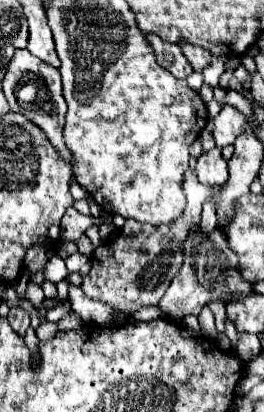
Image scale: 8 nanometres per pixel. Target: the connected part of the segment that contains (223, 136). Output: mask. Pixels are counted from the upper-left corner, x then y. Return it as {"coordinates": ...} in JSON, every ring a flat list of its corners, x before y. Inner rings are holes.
{"coordinates":[[222,106,220,114,214,118,214,140,216,146,228,146,234,144,234,140,242,134,246,124,246,116,242,116,242,112,238,112,232,106]]}

